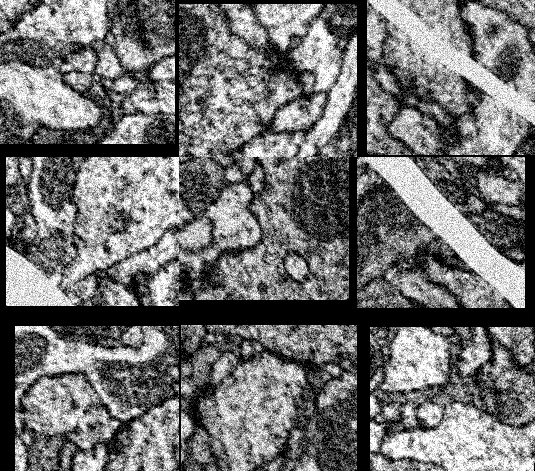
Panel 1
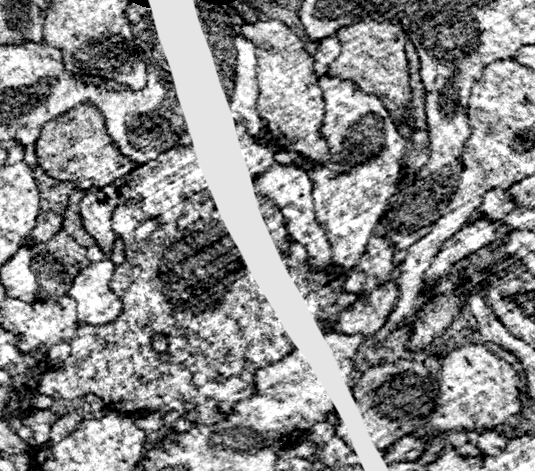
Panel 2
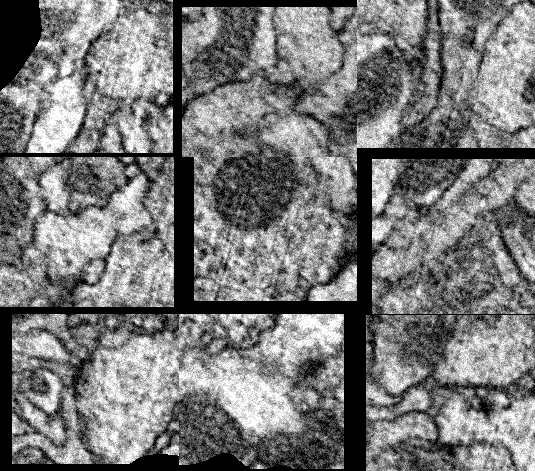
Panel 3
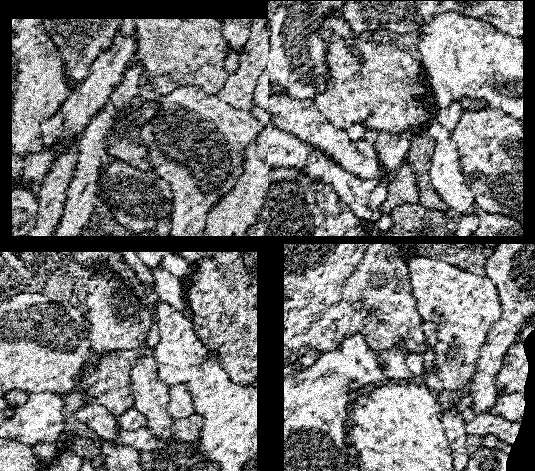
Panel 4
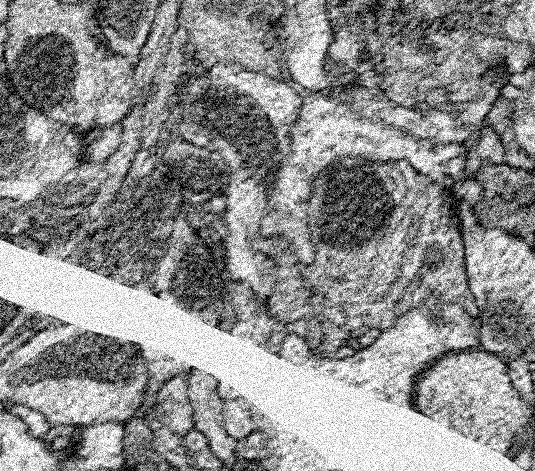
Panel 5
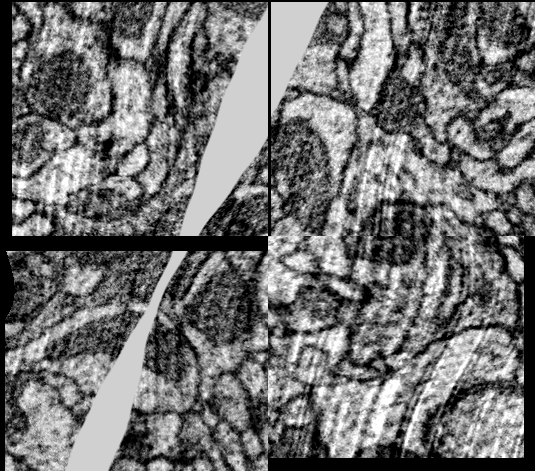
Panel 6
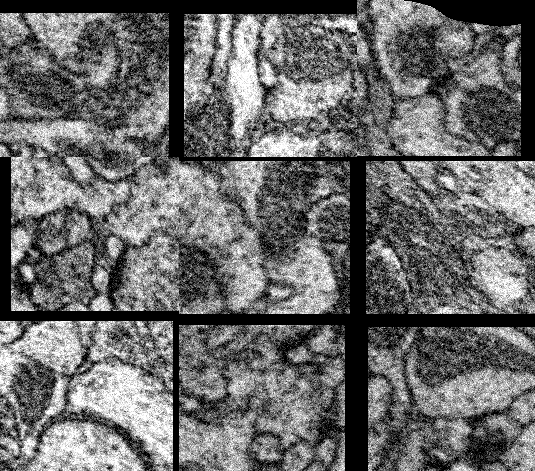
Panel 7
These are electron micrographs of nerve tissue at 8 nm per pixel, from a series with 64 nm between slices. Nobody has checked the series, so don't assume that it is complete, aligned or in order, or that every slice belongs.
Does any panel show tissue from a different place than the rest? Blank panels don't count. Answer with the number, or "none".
none

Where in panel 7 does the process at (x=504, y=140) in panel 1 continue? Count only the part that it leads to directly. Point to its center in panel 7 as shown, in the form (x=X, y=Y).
(x=267, y=171)

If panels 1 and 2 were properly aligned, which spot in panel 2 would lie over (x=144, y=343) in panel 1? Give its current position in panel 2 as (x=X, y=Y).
(x=150, y=91)

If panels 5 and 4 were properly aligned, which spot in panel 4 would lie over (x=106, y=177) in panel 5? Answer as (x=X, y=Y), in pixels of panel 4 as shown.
(x=46, y=202)

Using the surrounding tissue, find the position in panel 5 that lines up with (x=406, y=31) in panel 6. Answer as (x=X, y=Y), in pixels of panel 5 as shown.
(x=342, y=3)

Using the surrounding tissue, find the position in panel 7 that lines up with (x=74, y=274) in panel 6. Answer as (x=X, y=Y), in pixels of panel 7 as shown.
(x=511, y=280)

